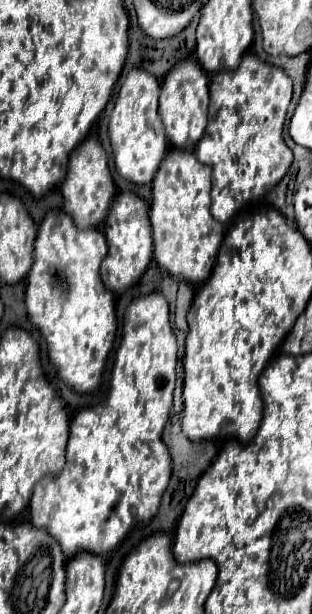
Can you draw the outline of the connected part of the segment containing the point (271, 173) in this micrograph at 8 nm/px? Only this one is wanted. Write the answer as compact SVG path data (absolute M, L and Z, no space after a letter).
M247 53L237 71L217 73L211 79L211 119L195 157L213 169L211 215L227 223L245 203L273 189L287 173L293 153L283 141L283 125L291 103L293 83L283 69Z

